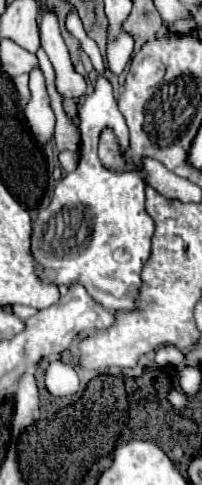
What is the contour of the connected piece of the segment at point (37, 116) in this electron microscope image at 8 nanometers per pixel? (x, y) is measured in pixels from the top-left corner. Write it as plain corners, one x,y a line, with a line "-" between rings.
40,68
30,72
30,102
24,108
26,122
40,146
46,146
54,136
54,110
50,106
50,96
46,88
46,78

